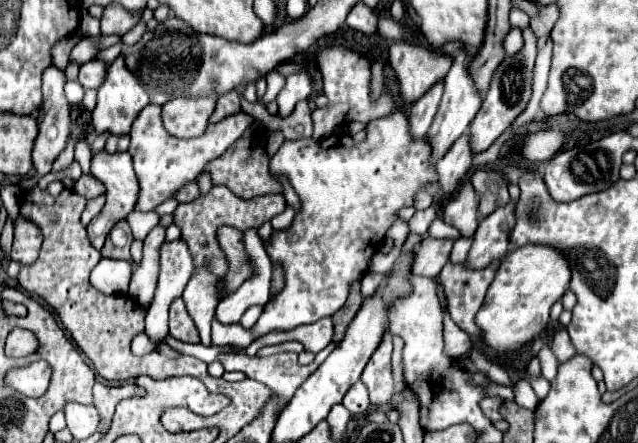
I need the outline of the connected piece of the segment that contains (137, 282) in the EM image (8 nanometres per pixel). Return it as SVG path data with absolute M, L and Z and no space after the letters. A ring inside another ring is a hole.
M157 225L145 239L143 247L143 259L139 263L139 269L131 277L129 295L137 303L147 303L153 299L157 277L159 277L159 249L165 243L165 229Z

